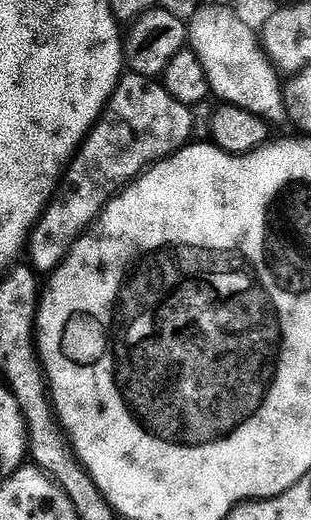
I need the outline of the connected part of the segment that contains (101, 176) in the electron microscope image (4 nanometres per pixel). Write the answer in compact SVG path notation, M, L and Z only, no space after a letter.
M135 74L123 75L109 104L98 117L98 123L91 128L89 136L82 141L82 146L78 149L78 155L71 160L56 198L50 201L46 211L42 213L42 218L38 221L29 241L28 256L30 252L31 258L34 259L33 267L39 273L53 273L54 269L69 256L74 243L97 221L106 205L127 185L137 181L143 172L158 161L166 160L191 143L190 134L194 130L194 116L190 112L193 112L191 105L176 102L176 98L172 98L172 94L168 94L168 90L157 79Z

